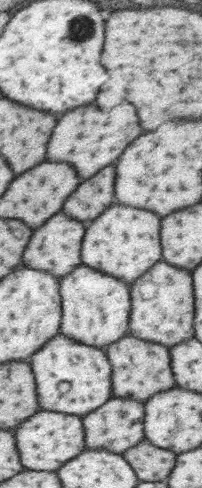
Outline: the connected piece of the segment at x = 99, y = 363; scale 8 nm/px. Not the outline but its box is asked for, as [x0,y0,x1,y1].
[30,333,112,418]

